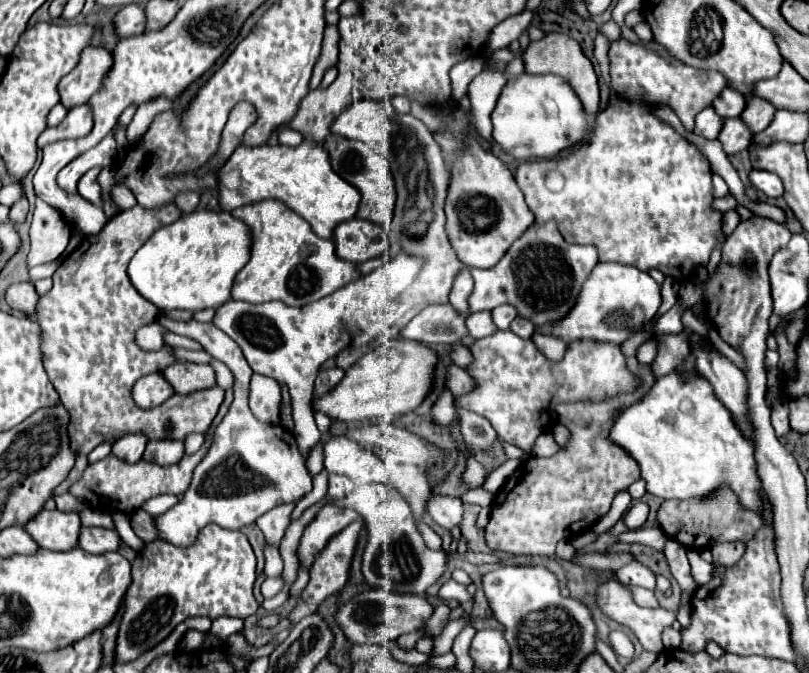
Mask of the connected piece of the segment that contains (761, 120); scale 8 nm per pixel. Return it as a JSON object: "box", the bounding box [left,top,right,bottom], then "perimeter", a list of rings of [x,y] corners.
{"box":[741,96,775,134],"perimeter":[[[753,96],[751,104],[745,106],[745,110],[741,114],[741,120],[747,124],[747,128],[751,132],[757,134],[757,132],[761,132],[761,130],[765,130],[769,126],[769,122],[773,120],[773,114],[775,114],[775,106],[773,104],[765,102],[763,98]]]}

